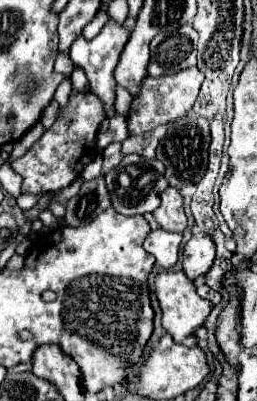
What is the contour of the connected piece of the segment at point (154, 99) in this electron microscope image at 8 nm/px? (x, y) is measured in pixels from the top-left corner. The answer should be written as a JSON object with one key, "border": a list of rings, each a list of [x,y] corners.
{"border":[[[197,67],[183,69],[183,71],[173,73],[173,75],[145,77],[143,83],[141,83],[139,95],[133,97],[131,109],[127,113],[127,129],[129,129],[129,135],[141,135],[141,133],[153,131],[159,125],[171,123],[171,121],[187,115],[189,109],[193,107],[197,95],[199,95],[201,83],[203,83],[203,73]]]}

